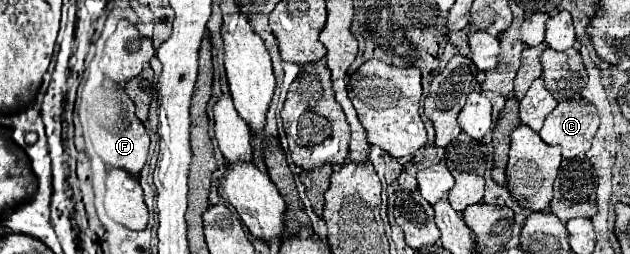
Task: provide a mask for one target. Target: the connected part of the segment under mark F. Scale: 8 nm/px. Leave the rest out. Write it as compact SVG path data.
M108 77L100 85L92 85L90 81L84 85L84 93L80 95L80 111L86 119L86 125L92 127L92 145L102 161L110 167L120 167L138 175L146 163L148 155L148 133L144 125L138 121L134 113L134 103L126 95L122 83L114 83Z

